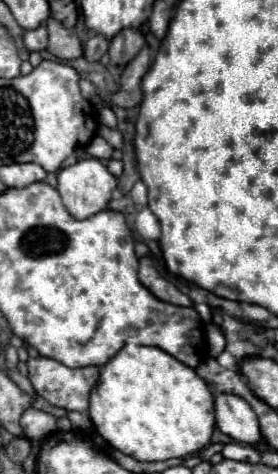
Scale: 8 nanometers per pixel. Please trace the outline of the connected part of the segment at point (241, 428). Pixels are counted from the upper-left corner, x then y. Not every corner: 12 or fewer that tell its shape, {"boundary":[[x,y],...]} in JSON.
{"boundary":[[216,393],[216,425],[238,443],[262,441],[242,397]]}

